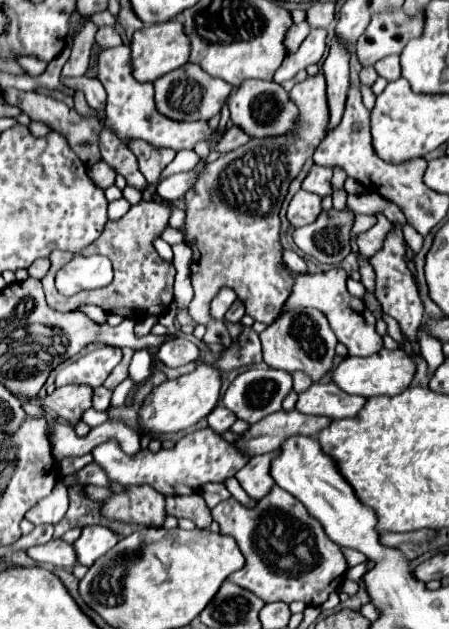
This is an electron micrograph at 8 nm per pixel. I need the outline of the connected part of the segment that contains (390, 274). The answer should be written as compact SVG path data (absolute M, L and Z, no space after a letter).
M395 225L395 229L387 235L387 239L383 243L383 249L377 255L373 255L369 259L369 263L373 265L375 275L377 275L377 291L375 291L375 297L381 303L381 309L399 323L401 331L413 341L413 347L419 353L415 329L419 329L419 325L423 323L423 305L421 305L421 299L419 299L419 293L417 293L417 285L413 281L413 273L405 265L403 255L405 255L405 239L403 239L401 227Z

